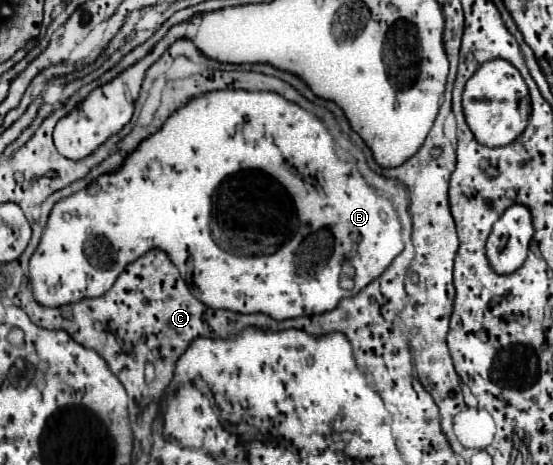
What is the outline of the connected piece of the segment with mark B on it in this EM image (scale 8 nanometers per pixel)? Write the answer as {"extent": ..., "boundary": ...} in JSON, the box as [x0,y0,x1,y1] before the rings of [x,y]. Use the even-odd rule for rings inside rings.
{"extent":[29,89,403,321],"boundary":[[[223,89],[223,91],[203,93],[201,97],[193,97],[185,107],[177,109],[177,113],[173,113],[157,133],[147,137],[127,157],[127,161],[121,165],[121,169],[117,173],[101,175],[95,181],[95,185],[89,185],[87,189],[81,189],[79,193],[55,203],[55,207],[51,209],[47,227],[45,227],[45,231],[41,235],[39,247],[35,249],[35,253],[29,259],[29,281],[31,281],[31,287],[33,287],[35,299],[43,307],[61,307],[61,305],[69,305],[69,303],[75,303],[75,301],[81,301],[81,299],[101,297],[103,293],[107,293],[113,287],[113,283],[117,281],[121,271],[129,263],[133,263],[135,259],[145,255],[149,249],[161,249],[171,257],[171,261],[179,269],[183,281],[189,285],[191,293],[203,305],[209,305],[211,309],[229,309],[229,311],[235,311],[235,313],[265,313],[265,315],[281,321],[281,319],[293,319],[293,317],[303,317],[303,315],[319,315],[319,313],[331,311],[331,309],[337,307],[337,303],[343,297],[357,295],[367,283],[377,279],[391,265],[391,261],[403,251],[403,241],[401,241],[401,225],[399,225],[399,219],[395,215],[395,209],[393,209],[391,201],[377,195],[377,191],[371,189],[365,183],[365,179],[357,171],[355,163],[341,161],[335,155],[333,139],[331,139],[327,127],[313,113],[309,113],[303,107],[283,99],[279,93]],[[229,253],[235,253],[235,255],[261,255],[261,257],[235,257],[235,255],[229,255]],[[345,261],[349,261],[355,267],[355,287],[351,291],[347,291],[347,289],[343,289],[339,285],[341,267],[343,267]]]}

